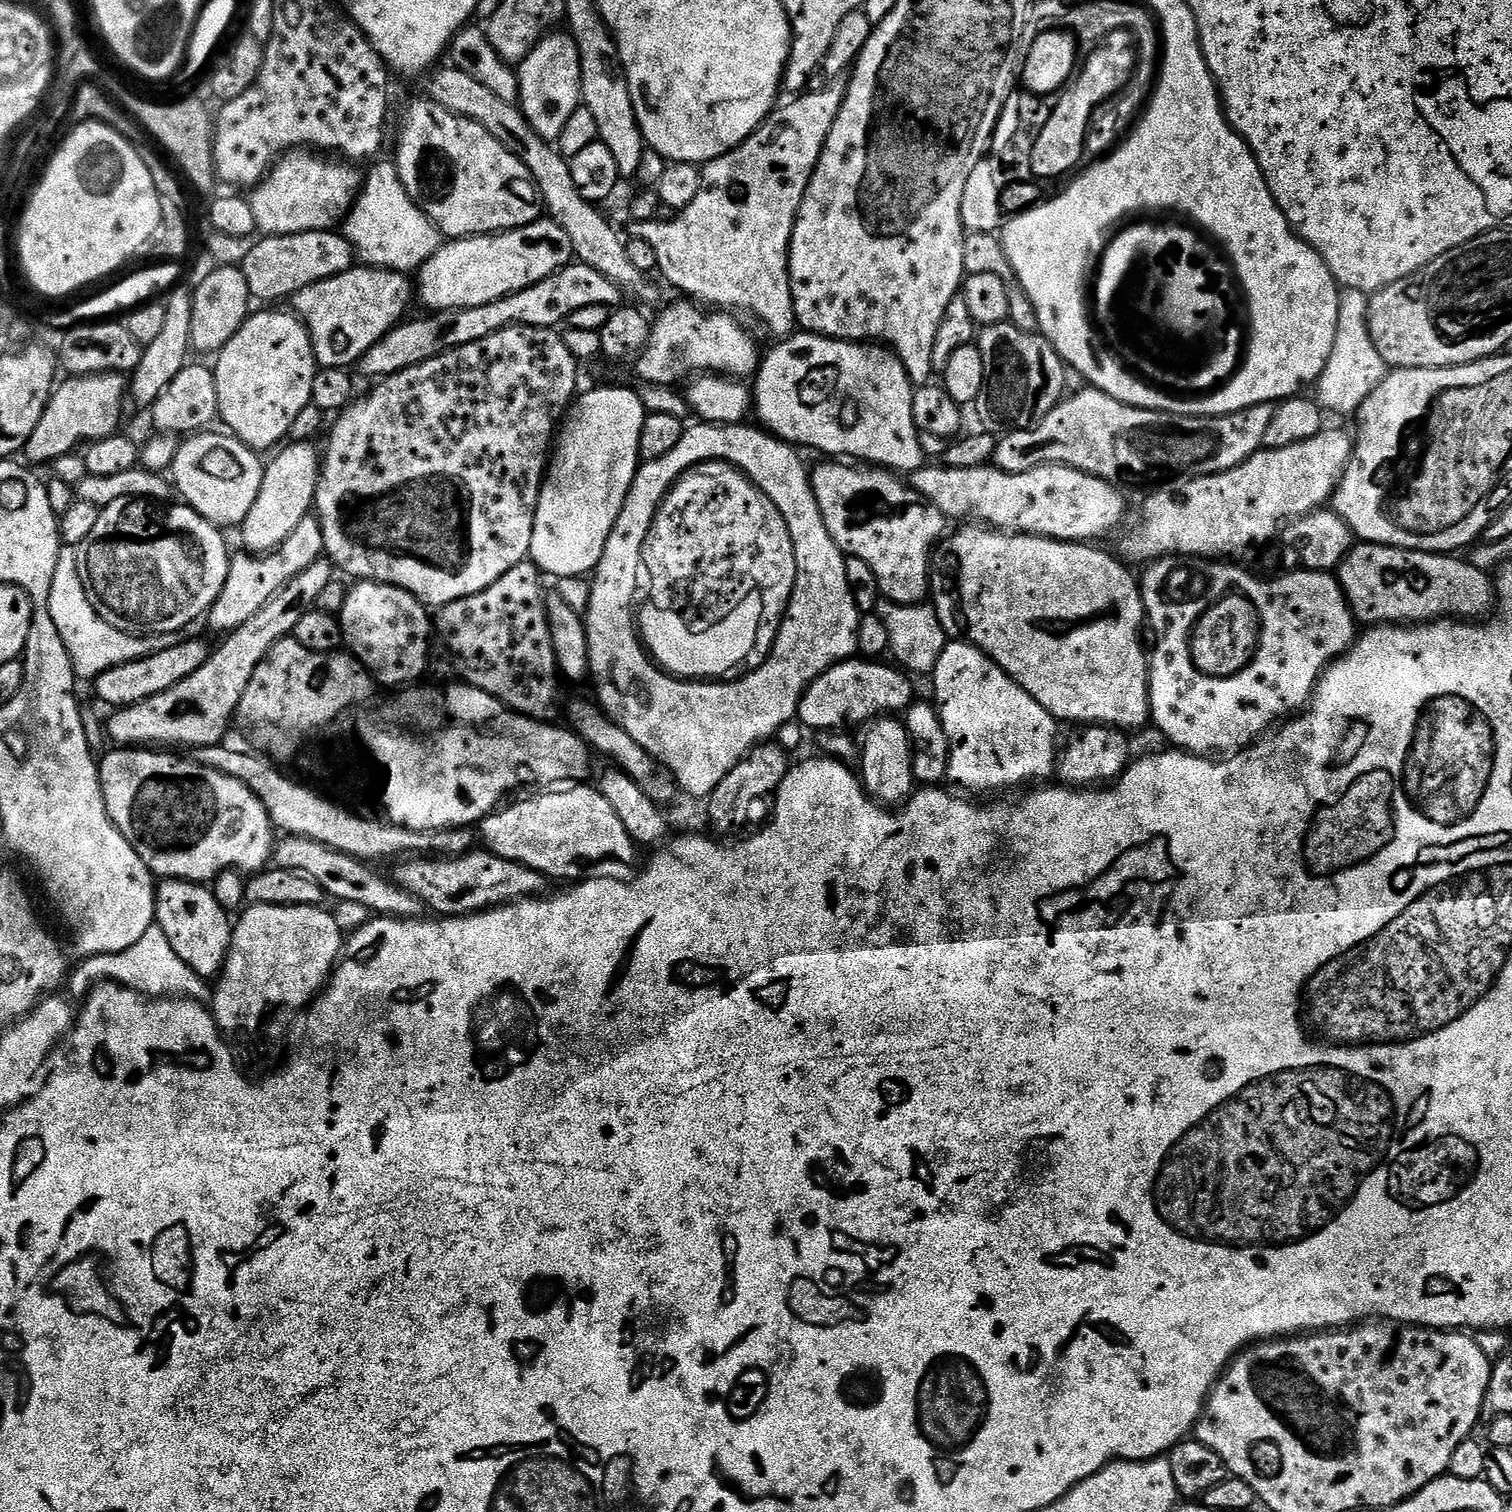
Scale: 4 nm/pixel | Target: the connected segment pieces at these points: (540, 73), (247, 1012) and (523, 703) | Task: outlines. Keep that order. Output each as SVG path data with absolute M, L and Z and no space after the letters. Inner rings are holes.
M560 30L545 36L519 64L518 75L520 111L542 139L559 141L562 130L566 130L566 122L570 122L570 114L582 104L582 62L574 38Z
M253 904L239 913L240 921L237 919L232 929L228 959L224 961L224 968L210 996L210 1011L216 1018L216 1025L224 1033L225 1040L241 1057L244 1055L246 1059L257 1060L260 1064L278 1059L280 1047L284 1044L283 1036L287 1034L292 1019L304 1007L305 1011L327 988L345 951L346 936L340 933L339 922L326 909L324 906Z
M531 559L523 560L521 564L514 566L514 570L506 570L506 574L498 582L494 582L494 586L490 586L478 594L470 594L470 598L458 598L458 602L450 602L445 608L439 609L434 616L434 668L437 668L448 679L448 682L468 684L471 688L482 690L496 700L501 700L507 708L520 713L521 716L528 716L532 720L552 722L557 719L555 717L556 707L560 704L560 684L562 685L562 680L558 675L556 666L552 624L548 620L548 601L543 582L545 583L540 569L532 563Z

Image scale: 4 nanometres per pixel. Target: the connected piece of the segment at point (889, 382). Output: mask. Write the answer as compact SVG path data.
M803 330L777 344L780 345L769 356L767 353L763 357L754 377L754 412L773 436L793 446L805 444L829 452L832 458L851 458L897 474L911 474L925 467L920 432L914 422L914 385L906 366L891 348L876 342L831 340Z

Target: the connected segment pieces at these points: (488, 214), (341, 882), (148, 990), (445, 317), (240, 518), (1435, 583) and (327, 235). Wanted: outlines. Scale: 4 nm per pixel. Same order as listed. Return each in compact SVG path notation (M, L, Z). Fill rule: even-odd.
M427 98L416 100L409 106L408 113L404 116L404 125L400 128L400 142L396 146L394 163L398 174L402 178L402 182L408 187L410 198L435 222L436 228L445 237L463 238L466 236L487 236L498 232L510 232L513 228L521 228L527 224L533 224L535 220L541 219L542 201L540 198L540 189L532 181L532 172L530 169L506 145L498 142L498 138L494 138L494 134L490 134L490 130L486 130L481 124L465 116L455 116L453 112L446 110L441 104L436 104Z
M285 835L277 843L274 864L291 872L300 872L317 880L324 892L336 900L345 900L348 904L357 904L360 908L373 908L373 913L384 918L420 918L425 915L426 906L414 894L402 890L387 875L379 876L371 863L356 856L342 854L322 842L314 842L305 836Z
M159 926L146 930L146 934L130 950L122 950L113 956L93 956L83 961L80 969L73 971L70 976L70 988L80 995L87 997L97 982L115 982L132 988L141 996L149 998L191 998L201 1002L207 1001L210 988L206 985L205 977L199 976L193 968L186 966L178 954L174 954L174 946Z
M573 262L565 268L559 268L542 282L521 292L498 298L494 302L486 302L486 306L432 312L425 320L409 319L397 324L360 359L358 371L364 376L376 376L375 378L393 376L410 366L421 364L424 360L446 354L458 346L478 342L498 330L512 327L513 324L556 328L563 320L565 323L575 312L582 310L582 306L606 306L609 310L615 309L621 303L620 296L622 297L622 289L610 278L606 278L606 274L600 274L598 270L585 264Z
M205 430L187 437L176 449L170 476L183 503L187 507L193 508L202 518L206 518L217 526L225 526L224 524L239 526L250 514L250 510L258 498L258 492L262 490L265 465L262 463L261 457L253 449L247 448L244 443L237 440L235 435L216 431Z
M1360 542L1344 557L1338 569L1338 579L1344 596L1352 608L1353 616L1364 626L1382 624L1411 626L1445 618L1487 617L1498 604L1493 577L1478 570L1467 559L1456 559L1460 558L1452 554L1415 552L1412 548L1391 548L1385 544Z
M336 230L264 236L249 247L242 261L253 301L290 298L314 282L334 278L354 267L354 249L348 237ZM260 240L260 241L259 241ZM257 242L257 244L255 244Z

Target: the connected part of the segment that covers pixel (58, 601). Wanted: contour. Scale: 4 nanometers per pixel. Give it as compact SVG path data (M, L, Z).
M75 547L62 548L49 598L50 618L54 618L54 626L58 626L58 634L62 634L62 642L66 642L66 650L72 659L72 669L81 681L95 681L96 677L114 666L122 666L131 660L141 660L154 652L170 650L184 643L184 632L171 632L165 636L138 636L110 626L110 622L106 622L106 618L102 618L98 610L94 610L86 594L86 586L80 573L81 559L81 553Z

